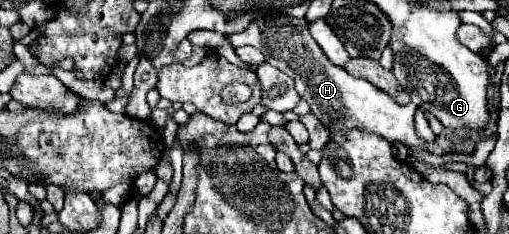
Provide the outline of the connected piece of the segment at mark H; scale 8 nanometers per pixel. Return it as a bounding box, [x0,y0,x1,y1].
[227,16,427,150]

